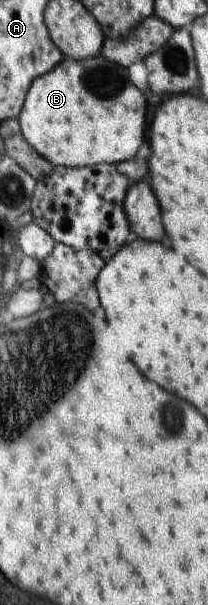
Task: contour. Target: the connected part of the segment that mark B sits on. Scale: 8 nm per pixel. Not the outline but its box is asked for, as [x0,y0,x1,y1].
[18,54,146,168]

